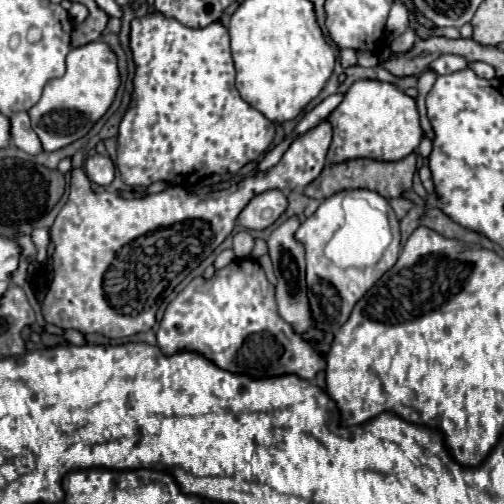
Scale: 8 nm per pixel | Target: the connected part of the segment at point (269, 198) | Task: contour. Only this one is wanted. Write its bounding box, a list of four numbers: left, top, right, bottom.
[239,189,289,229]

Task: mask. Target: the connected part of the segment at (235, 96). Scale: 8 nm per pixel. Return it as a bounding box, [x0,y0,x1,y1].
[117,13,275,187]

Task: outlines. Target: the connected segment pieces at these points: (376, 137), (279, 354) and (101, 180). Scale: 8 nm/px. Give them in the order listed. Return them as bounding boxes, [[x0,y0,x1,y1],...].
[[327,79,423,163],[157,259,325,379],[85,155,115,185]]

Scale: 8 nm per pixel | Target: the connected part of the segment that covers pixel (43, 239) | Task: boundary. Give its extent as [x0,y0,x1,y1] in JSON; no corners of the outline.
[31,228,50,263]

